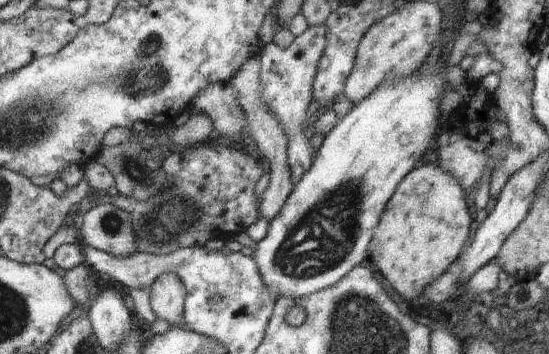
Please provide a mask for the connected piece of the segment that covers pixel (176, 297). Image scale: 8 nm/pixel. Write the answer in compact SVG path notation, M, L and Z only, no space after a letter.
M172 272L161 273L153 279L150 287L150 302L157 318L179 326L182 322L186 288Z

